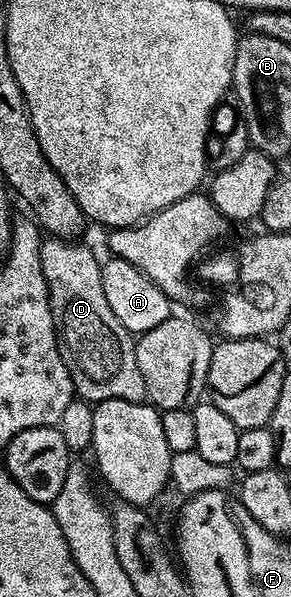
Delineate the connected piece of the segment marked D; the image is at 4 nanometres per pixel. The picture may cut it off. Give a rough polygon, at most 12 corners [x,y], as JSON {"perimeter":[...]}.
{"perimeter":[[75,239],[41,247],[59,350],[82,400],[143,401],[136,338]]}

